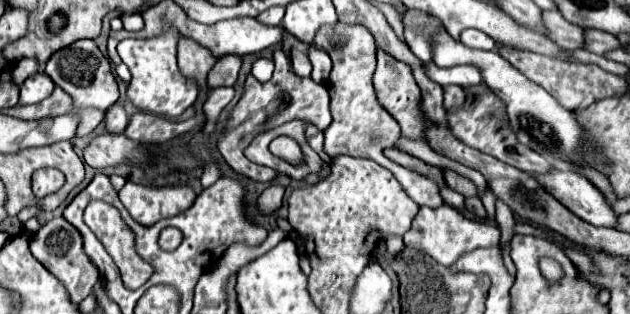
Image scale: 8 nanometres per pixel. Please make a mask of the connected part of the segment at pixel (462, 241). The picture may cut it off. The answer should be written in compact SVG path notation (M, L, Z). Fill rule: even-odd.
M419 206L417 216L413 218L411 230L403 236L405 244L415 246L423 254L431 256L443 266L451 266L461 254L481 248L481 246L497 246L499 244L499 228L489 226L489 224L479 224L469 218L465 218L461 212L457 212L451 206L439 206L439 208L429 208L429 206Z

